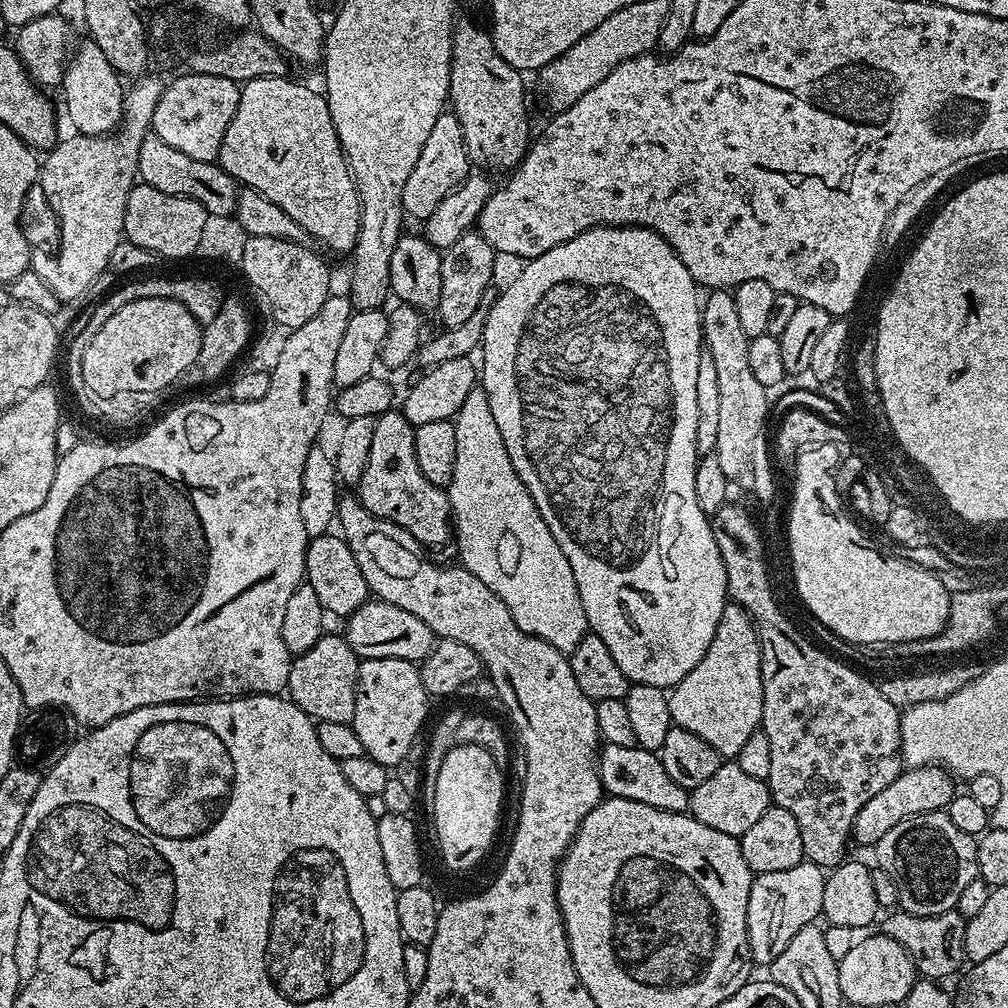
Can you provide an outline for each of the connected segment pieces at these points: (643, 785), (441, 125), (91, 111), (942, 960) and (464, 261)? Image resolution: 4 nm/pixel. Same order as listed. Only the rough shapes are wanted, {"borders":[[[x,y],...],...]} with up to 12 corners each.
{"borders":[[[604,744],[608,796],[688,812],[689,793],[657,753]],[[441,112],[402,190],[423,222],[468,177],[462,128]],[[94,41],[75,45],[64,108],[81,136],[124,119],[125,85]],[[892,910],[883,935],[940,982],[965,967],[966,917]],[[470,230],[443,249],[444,328],[478,310],[496,249]]]}

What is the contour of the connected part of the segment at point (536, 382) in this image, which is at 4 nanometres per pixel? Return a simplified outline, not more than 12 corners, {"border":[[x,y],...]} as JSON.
{"border":[[591,228],[484,323],[490,414],[591,635],[671,690],[730,600],[702,300]]}

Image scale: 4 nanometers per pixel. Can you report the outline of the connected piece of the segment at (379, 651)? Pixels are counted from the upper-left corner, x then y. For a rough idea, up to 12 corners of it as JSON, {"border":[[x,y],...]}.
{"border":[[369,598],[342,629],[361,660],[423,662],[437,635],[410,610]]}

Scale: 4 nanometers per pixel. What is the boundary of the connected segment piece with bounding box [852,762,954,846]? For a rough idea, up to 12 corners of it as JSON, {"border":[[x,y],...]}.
{"border":[[924,762],[862,806],[855,843],[874,846],[886,830],[947,809],[953,773]]}

